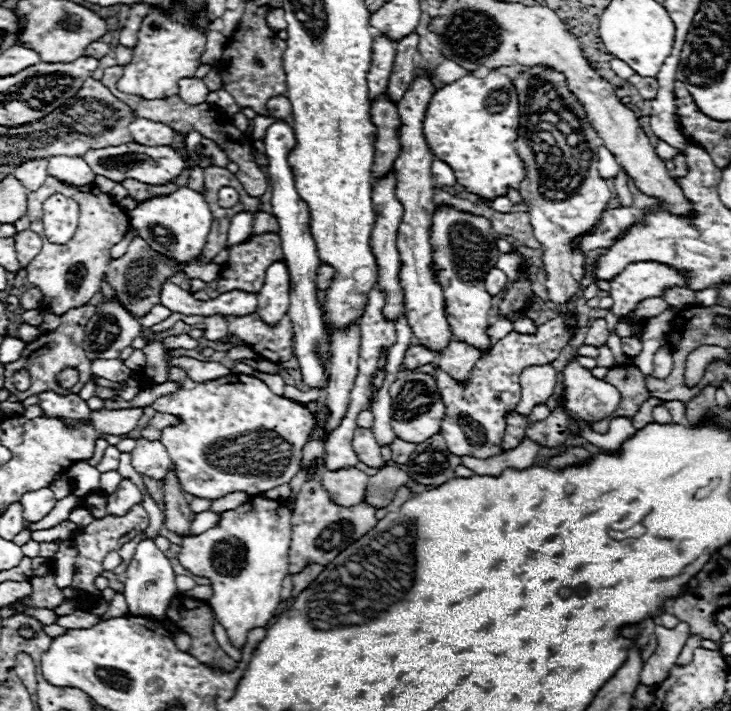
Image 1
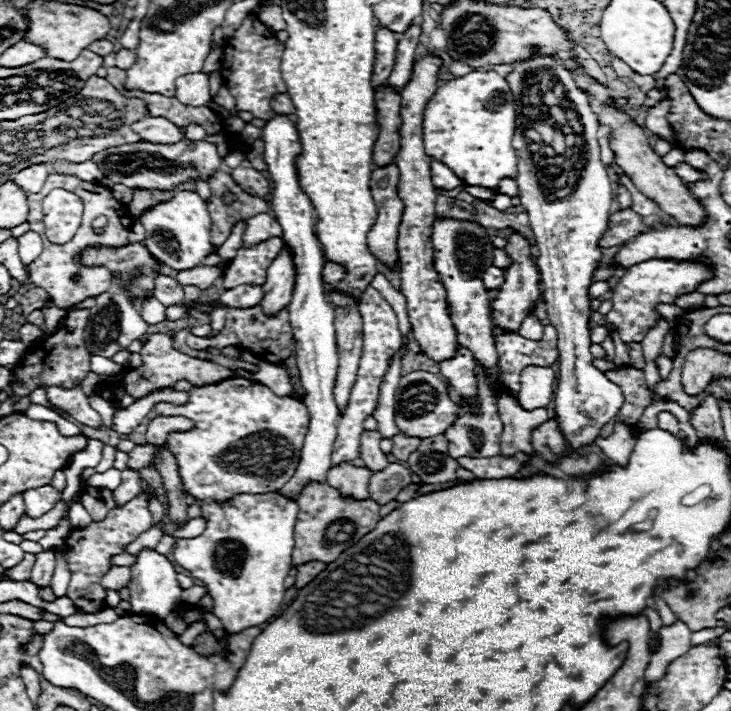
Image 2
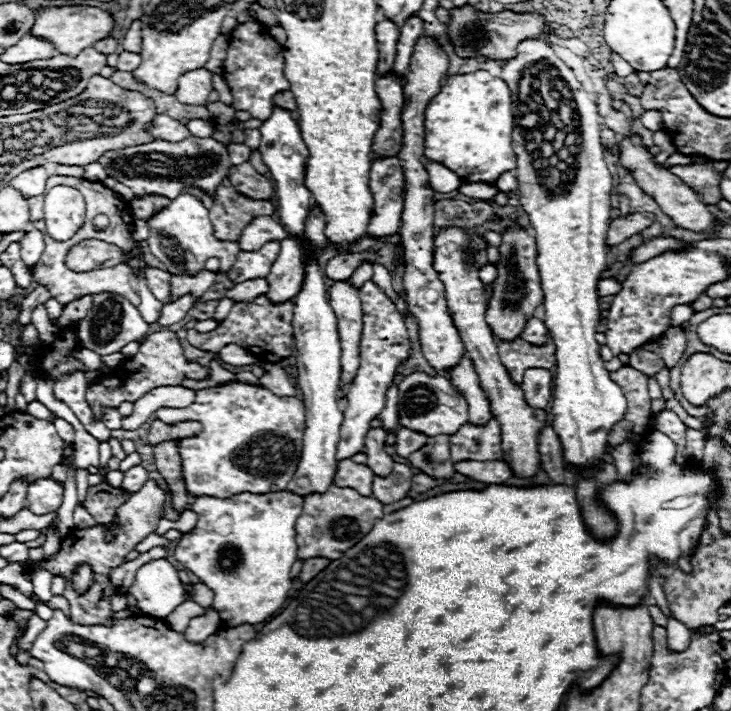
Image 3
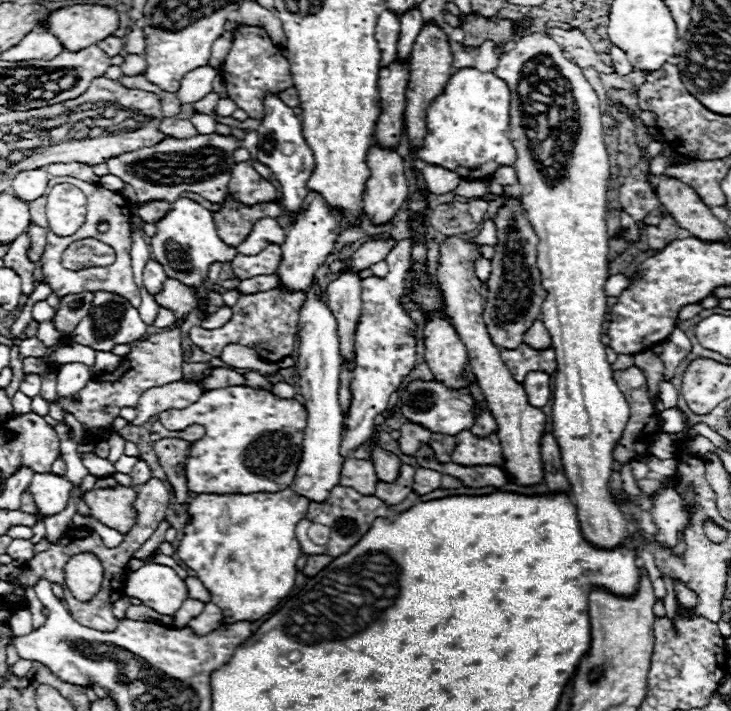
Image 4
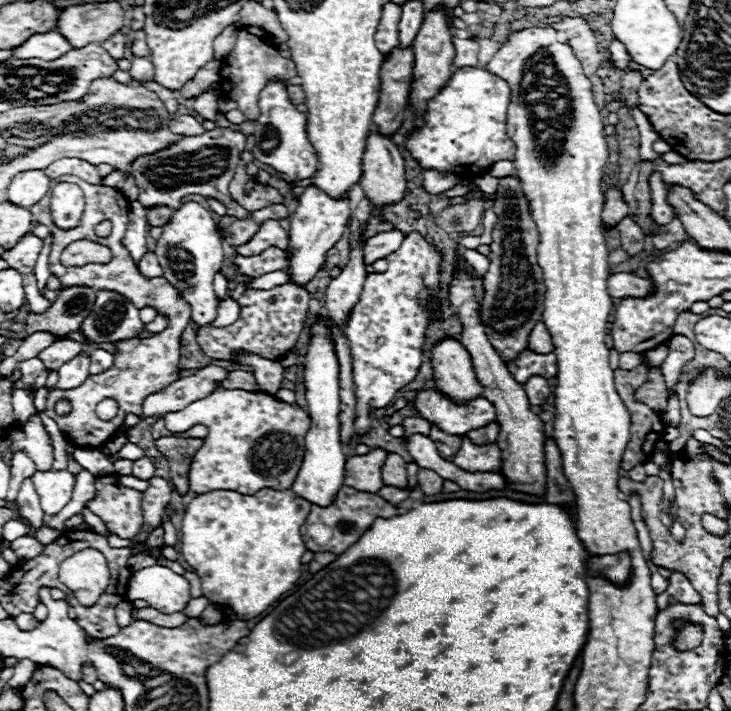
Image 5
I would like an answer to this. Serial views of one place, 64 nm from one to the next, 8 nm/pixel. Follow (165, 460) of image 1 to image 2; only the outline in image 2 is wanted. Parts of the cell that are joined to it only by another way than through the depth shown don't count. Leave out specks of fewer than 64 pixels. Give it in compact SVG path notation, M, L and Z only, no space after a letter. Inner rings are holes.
M154 444L136 446L136 448L128 454L128 466L130 466L130 468L134 468L134 470L140 470L140 468L144 468L144 466L152 464L156 450L158 450L158 446L154 446Z

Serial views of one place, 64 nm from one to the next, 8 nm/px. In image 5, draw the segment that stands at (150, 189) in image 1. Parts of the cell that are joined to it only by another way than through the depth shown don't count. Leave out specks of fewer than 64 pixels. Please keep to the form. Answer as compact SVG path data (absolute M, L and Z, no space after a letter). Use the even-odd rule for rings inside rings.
M156 206L156 208L150 208L146 218L150 222L150 226L166 226L168 224L168 218L172 218L174 210L172 208L166 208L166 206Z

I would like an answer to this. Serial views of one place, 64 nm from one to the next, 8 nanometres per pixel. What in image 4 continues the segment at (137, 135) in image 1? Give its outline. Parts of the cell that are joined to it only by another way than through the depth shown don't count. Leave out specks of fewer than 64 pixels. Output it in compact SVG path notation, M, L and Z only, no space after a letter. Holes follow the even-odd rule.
M164 118L160 124L160 130L172 138L190 138L192 134L198 134L198 130L194 128L194 124L186 118L178 120L178 118Z

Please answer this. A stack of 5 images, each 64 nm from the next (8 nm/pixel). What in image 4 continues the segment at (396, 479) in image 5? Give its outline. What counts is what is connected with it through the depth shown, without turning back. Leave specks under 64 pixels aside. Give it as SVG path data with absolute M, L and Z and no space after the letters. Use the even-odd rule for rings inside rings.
M374 446L370 450L372 454L372 460L374 460L374 466L376 466L376 474L382 482L394 482L398 478L398 472L400 472L400 458L392 452L386 452L382 450L380 446Z

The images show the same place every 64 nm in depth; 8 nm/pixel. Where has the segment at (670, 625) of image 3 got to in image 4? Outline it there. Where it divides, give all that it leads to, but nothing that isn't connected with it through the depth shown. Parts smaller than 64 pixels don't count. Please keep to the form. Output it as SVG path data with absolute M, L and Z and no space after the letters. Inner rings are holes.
M664 577L664 580L667 583L666 584L667 595L664 599L666 616L673 620L674 615L676 613L676 605L677 605L675 592L674 592L674 589L673 589L673 581L668 577Z

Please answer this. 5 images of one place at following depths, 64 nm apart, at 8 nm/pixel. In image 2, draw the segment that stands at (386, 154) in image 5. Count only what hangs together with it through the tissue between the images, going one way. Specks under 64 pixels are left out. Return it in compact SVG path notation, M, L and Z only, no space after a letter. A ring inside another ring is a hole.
M394 162L388 166L376 166L372 172L372 196L378 206L378 216L368 232L368 246L372 254L386 264L394 264L396 260L396 238L404 210L398 196L398 182L400 170Z

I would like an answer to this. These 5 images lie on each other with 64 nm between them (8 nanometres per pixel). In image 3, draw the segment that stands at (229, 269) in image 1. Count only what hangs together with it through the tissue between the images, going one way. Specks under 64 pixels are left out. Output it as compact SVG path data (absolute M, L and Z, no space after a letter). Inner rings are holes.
M268 242L256 252L238 252L236 262L228 270L228 276L234 284L254 278L264 278L270 274L274 260L280 254L280 242Z

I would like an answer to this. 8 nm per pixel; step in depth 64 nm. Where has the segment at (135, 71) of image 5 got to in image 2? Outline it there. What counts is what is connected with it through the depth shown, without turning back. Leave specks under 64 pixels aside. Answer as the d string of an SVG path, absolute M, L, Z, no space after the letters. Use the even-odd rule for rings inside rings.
M124 48L116 52L116 66L128 70L128 68L132 68L132 64L136 64L136 54L134 52L128 52Z

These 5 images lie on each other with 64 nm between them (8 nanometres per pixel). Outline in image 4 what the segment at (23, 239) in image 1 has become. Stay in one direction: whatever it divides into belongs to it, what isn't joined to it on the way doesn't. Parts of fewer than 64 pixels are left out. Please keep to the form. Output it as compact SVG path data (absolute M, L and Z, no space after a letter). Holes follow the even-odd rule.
M32 224L30 230L28 230L28 236L34 242L34 248L30 250L30 260L36 262L40 258L40 254L42 254L42 250L44 250L44 246L46 246L46 230L36 226L36 224Z

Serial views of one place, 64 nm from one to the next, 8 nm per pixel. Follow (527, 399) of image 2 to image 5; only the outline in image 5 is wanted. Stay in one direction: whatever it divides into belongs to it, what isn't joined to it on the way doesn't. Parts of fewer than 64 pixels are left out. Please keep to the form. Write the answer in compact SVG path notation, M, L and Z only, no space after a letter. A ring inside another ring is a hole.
M532 376L524 386L526 390L526 396L530 400L532 406L540 406L546 402L546 398L550 396L550 386L548 386L548 380L542 378L542 376Z

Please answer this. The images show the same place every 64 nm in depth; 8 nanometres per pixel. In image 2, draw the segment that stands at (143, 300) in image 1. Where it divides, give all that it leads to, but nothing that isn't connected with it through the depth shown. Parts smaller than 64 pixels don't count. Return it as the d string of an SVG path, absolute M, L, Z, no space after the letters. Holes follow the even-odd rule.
M142 242L124 248L90 246L82 252L80 264L88 267L104 266L114 274L120 274L122 286L134 304L140 304L144 296L152 296L158 262Z

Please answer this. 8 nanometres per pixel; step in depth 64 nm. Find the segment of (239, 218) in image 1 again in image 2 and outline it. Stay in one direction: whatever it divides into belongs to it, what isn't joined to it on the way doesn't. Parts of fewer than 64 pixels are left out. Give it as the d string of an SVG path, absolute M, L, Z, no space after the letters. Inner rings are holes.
M244 222L236 224L234 230L232 230L232 234L230 234L230 238L220 246L220 258L222 258L224 262L230 262L232 256L236 254L236 250L242 246L242 234L244 234L244 228L246 228Z

